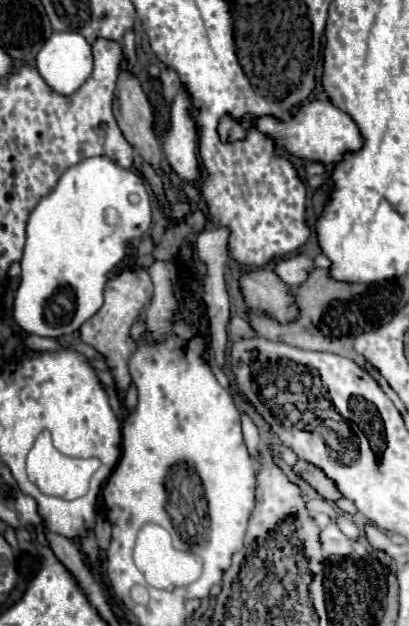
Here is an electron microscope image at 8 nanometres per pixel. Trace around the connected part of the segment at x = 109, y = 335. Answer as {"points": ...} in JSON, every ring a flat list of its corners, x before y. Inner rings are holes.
{"points":[[142,266,126,268,118,276,108,280,104,290,104,306,80,328,82,342,94,346,98,352,106,356,106,362,112,370,118,390,126,390,132,384,128,372,128,358,136,350,136,344,130,338,130,326,140,316,140,312,150,304,150,298,152,298,152,280,146,268]]}

